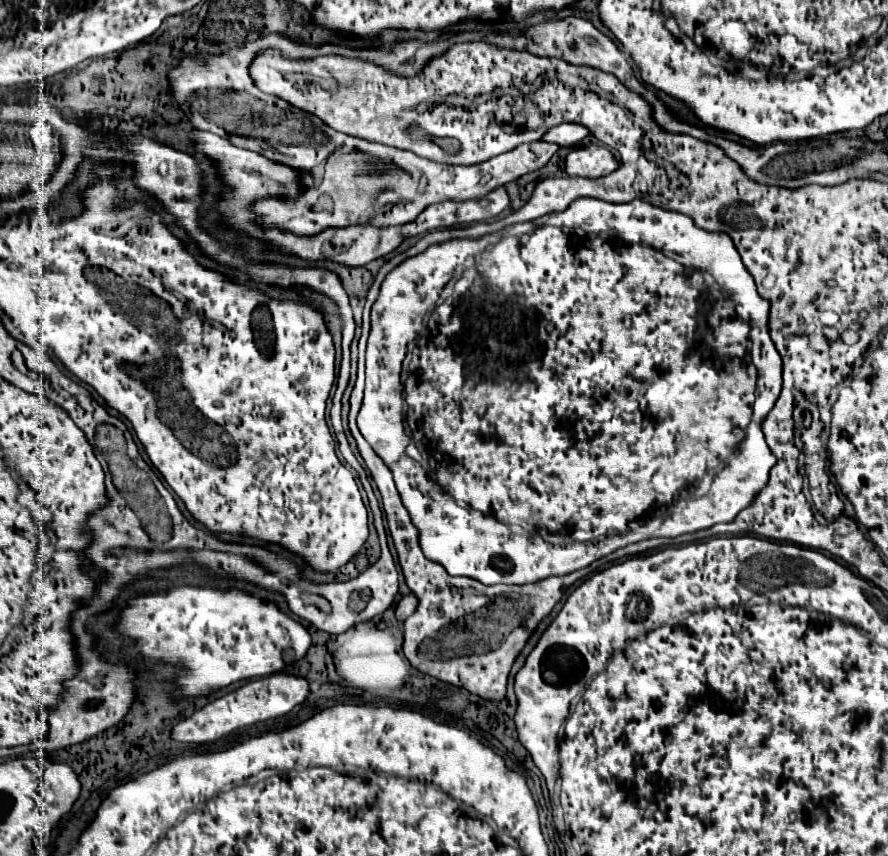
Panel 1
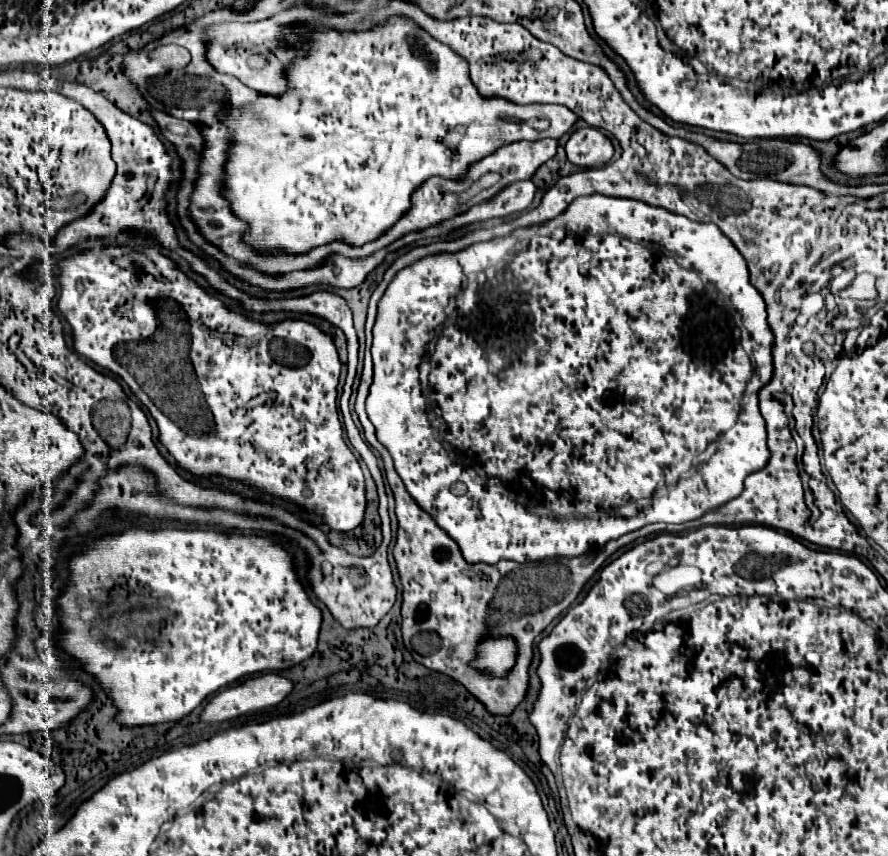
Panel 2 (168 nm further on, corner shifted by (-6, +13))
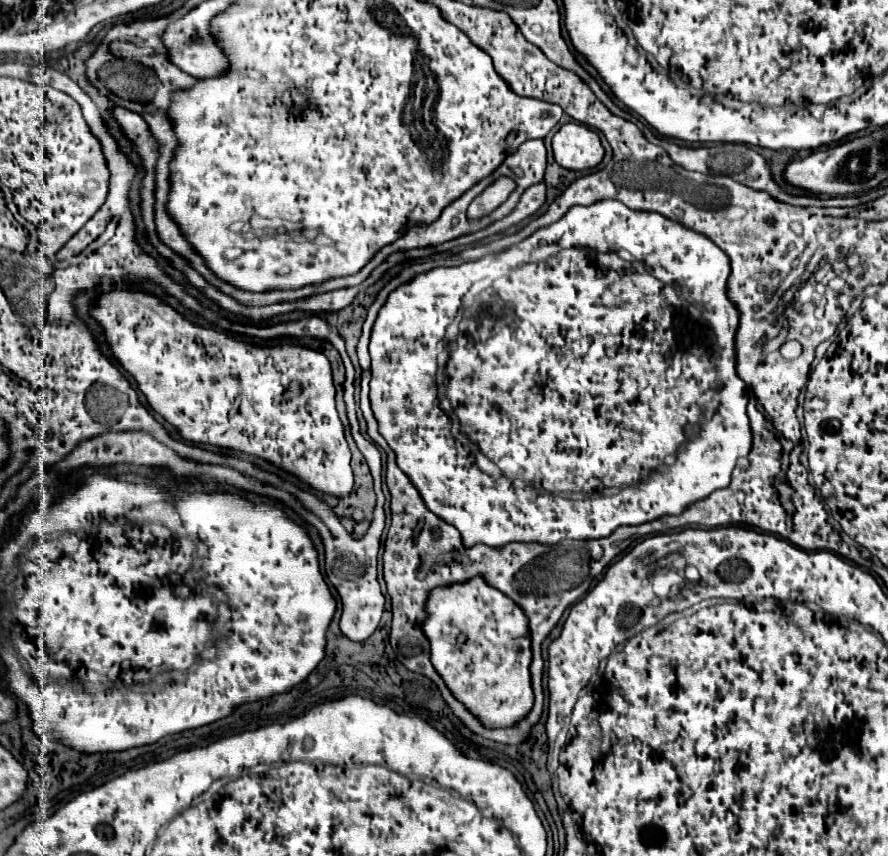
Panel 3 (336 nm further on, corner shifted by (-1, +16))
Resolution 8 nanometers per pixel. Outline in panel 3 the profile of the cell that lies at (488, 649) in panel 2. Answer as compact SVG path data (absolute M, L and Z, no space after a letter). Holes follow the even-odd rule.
M473 578L467 584L455 584L451 588L431 592L427 610L431 616L423 626L423 632L431 640L431 662L455 698L461 700L475 716L479 716L485 726L511 726L521 720L533 706L529 676L531 638L527 636L527 618L523 616L523 610L511 604L511 600L499 590L487 586L483 578Z

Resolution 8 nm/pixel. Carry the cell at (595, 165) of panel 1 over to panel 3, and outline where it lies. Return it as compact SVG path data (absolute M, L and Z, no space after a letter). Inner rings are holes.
M569 122L553 136L553 154L557 164L567 170L587 170L595 168L605 152L599 136L591 128Z

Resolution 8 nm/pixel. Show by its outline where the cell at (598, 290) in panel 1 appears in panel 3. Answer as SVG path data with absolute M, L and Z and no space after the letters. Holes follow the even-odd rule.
M599 200L597 204L591 204L591 206L573 206L573 208L569 208L569 212L567 212L561 220L557 220L555 224L551 224L551 226L547 226L547 228L539 228L537 232L534 232L531 236L524 239L519 244L515 244L515 246L507 248L507 250L491 252L491 254L487 254L487 256L483 256L481 260L475 260L475 262L463 262L463 264L459 264L459 266L451 266L451 268L433 268L433 270L429 270L427 274L417 274L411 282L401 284L399 288L395 288L395 290L389 294L387 302L385 302L385 304L383 304L383 308L379 310L379 316L377 316L375 324L373 324L373 330L371 330L371 342L369 342L369 354L371 354L371 392L369 392L369 400L371 400L371 410L373 410L373 414L375 414L375 420L377 420L377 424L379 424L379 434L387 440L387 444L389 444L389 446L391 446L391 450L395 452L395 456L397 456L397 466L399 466L399 468L407 474L407 478L411 480L411 484L417 488L417 492L421 494L421 498L423 498L425 506L427 506L427 508L429 508L435 516L439 516L441 520L445 520L447 524L455 526L455 528L461 532L461 538L463 538L463 546L465 546L465 548L471 548L471 546L475 546L475 544L485 544L485 546L491 546L491 548L503 548L503 546L507 546L507 544L511 544L511 542L557 544L559 540L565 540L565 538L569 538L569 540L605 538L605 536L609 536L611 532L615 532L619 526L645 524L645 522L657 520L657 518L661 518L661 516L681 514L681 512L685 512L685 510L687 510L687 506L689 506L689 504L695 504L697 500L703 500L705 496L709 496L709 494L711 494L711 492L715 492L715 490L727 488L727 486L729 486L729 482L731 482L731 472L733 472L733 468L735 468L737 460L739 460L739 458L743 458L743 456L749 456L749 452L751 452L751 444L753 444L753 432L751 432L749 418L747 418L747 402L749 402L749 398L747 398L747 386L745 386L745 382L743 382L743 380L739 378L739 374L737 374L735 334L737 334L737 328L739 328L739 310L735 310L735 304L727 298L729 262L731 262L731 260L727 258L727 254L725 254L725 252L721 252L721 248L719 248L717 244L713 244L711 240L707 240L707 236L705 236L705 234L695 232L695 230L691 230L691 228L683 226L683 224L681 224L681 222L677 222L677 220L665 218L665 216L661 216L661 214L657 214L657 212L631 210L631 208L627 208L623 202L617 202L617 200ZM619 250L627 250L627 252L635 258L635 266L627 264L627 262L625 262L619 254L617 254ZM653 274L667 276L667 280L675 280L675 284L679 284L679 288L683 288L683 292L687 292L687 296L691 296L693 300L699 300L699 304L703 304L703 308L707 308L707 320L711 320L711 328L713 328L713 332L715 332L715 338L717 338L717 342L719 342L719 346L721 346L721 354L723 354L723 358L719 360L719 376L723 376L723 388L721 388L721 382L719 382L719 376L717 376L717 358L719 358L719 352L715 352L715 350L713 350L715 346L713 346L713 338L711 338L711 328L709 328L707 320L703 318L703 308L701 308L701 310L697 310L695 306L691 306L691 304L689 304L689 302L687 302L687 300L679 294L679 290L677 290L675 286L671 286L671 284L659 284L659 280L655 280L655 276L653 276ZM481 278L497 278L497 280L493 282L493 286L489 286L487 290L483 290L483 292L479 292L479 294L477 294L477 300L475 300L475 304L473 304L473 310L471 310L471 312L467 312L467 314L465 314L465 318L463 318L463 320L461 320L461 324L459 324L459 334L457 334L457 338L455 338L453 342L449 342L449 348L445 348L445 342L443 342L445 326L453 320L453 316L455 316L455 314L462 308L463 294L471 288L471 284L473 284L473 282L477 282L477 280L481 280ZM445 349L449 350L449 360L447 360L447 364L443 366L443 384L447 386L445 398L449 400L449 404L451 404L451 408L453 408L455 416L457 416L457 418L459 418L459 422L461 422L461 432L463 432L463 436L469 436L469 440L473 440L473 442L481 448L481 452L483 452L485 456L491 456L491 460L493 460L497 466L501 466L503 476L505 476L505 478L509 478L509 480L503 480L503 478L495 480L495 478L487 476L485 472L481 472L481 470L477 468L477 464L475 464L475 456L471 454L471 450L469 450L467 446L463 446L461 442L457 442L455 438L451 438L451 434L449 434L449 426L451 426L451 424L449 424L449 416L447 416L445 412L441 412L441 408L439 408L438 385L436 382L436 374L438 370L437 354L440 354ZM673 455L678 456L677 461L670 466L666 465L665 458ZM511 482L523 482L525 486L535 488L535 492L537 492L539 496L535 496L535 492L527 492L527 488L519 488L519 484L517 484L517 486L513 486ZM605 488L615 488L617 492L615 492L615 494L611 494L611 496L595 496L595 492L601 492L601 490L605 490ZM559 492L585 494L585 498L587 498L587 500L585 500L585 498L579 498L579 496L575 496L575 500L571 500L571 496L559 496Z

